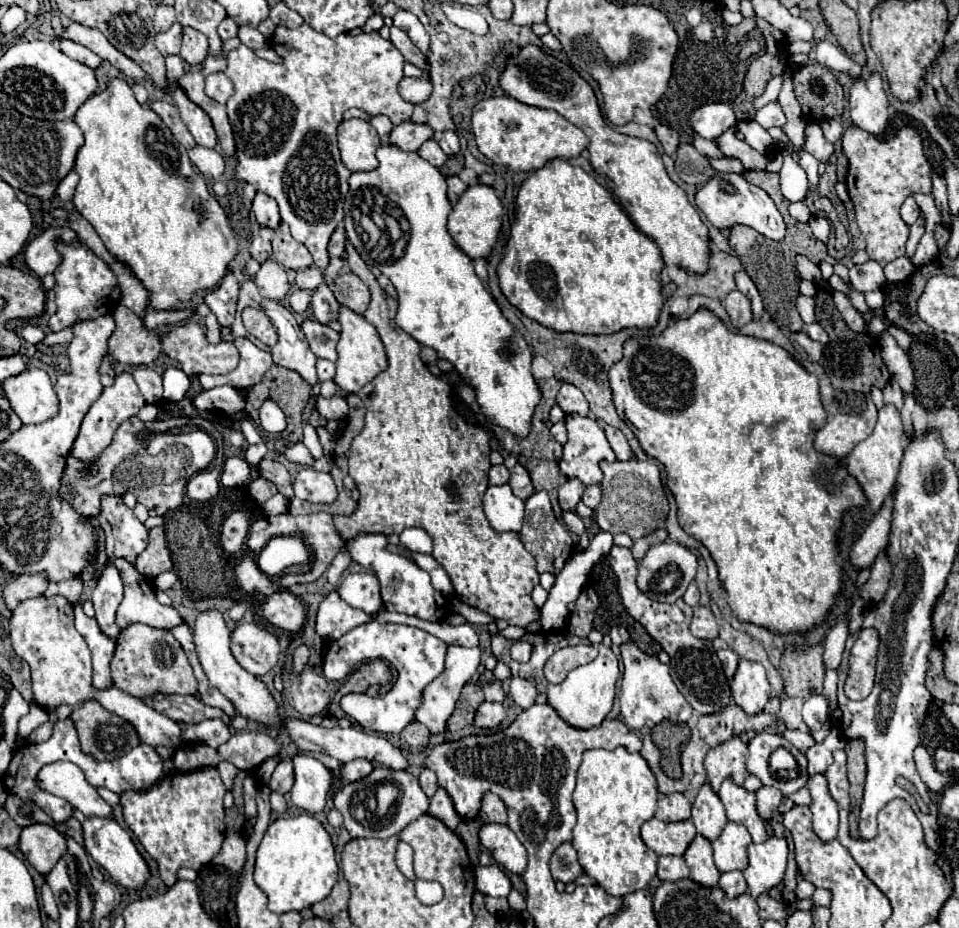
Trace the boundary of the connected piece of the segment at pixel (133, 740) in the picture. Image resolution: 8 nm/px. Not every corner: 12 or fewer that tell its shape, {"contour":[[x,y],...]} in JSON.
{"contour":[[97,701],[73,709],[81,749],[97,761],[139,745],[137,731]]}

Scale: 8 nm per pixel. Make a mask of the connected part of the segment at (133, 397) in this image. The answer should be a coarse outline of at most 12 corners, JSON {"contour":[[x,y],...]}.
{"contour":[[121,373],[87,411],[71,455],[91,463],[145,405]]}

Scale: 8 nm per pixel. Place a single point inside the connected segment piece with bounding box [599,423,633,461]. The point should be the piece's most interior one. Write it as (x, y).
(616, 439)

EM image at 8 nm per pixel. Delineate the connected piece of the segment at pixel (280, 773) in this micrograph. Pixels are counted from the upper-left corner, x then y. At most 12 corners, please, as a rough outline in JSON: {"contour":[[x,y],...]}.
{"contour":[[281,761],[269,789],[287,793],[295,781],[293,763]]}

